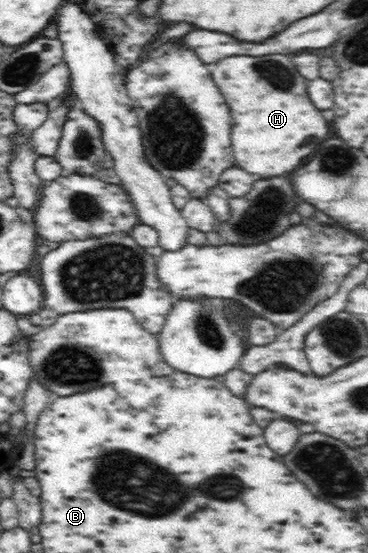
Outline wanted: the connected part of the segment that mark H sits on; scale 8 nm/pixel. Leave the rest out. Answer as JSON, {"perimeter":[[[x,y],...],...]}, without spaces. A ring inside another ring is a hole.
{"perimeter":[[[272,54],[262,58],[224,58],[212,64],[212,78],[230,106],[234,122],[230,136],[232,150],[236,164],[246,172],[262,178],[289,177],[292,170],[296,170],[304,158],[316,152],[324,138],[328,138],[326,118],[312,104],[312,100],[308,100],[308,80],[296,72],[296,66],[288,54]],[[282,86],[290,88],[284,90]]]}

